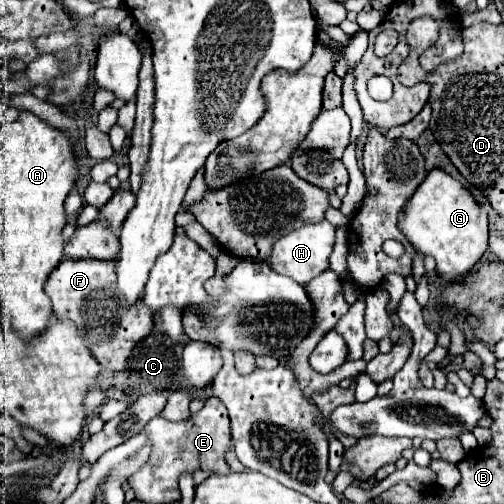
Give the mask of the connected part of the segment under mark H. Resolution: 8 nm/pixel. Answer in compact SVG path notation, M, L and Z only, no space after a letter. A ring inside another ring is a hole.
M322 220L318 224L306 224L274 242L274 250L268 264L276 274L290 276L300 284L308 284L312 278L316 278L330 266L330 254L334 250L334 242L336 242L336 226L332 226L328 220Z

